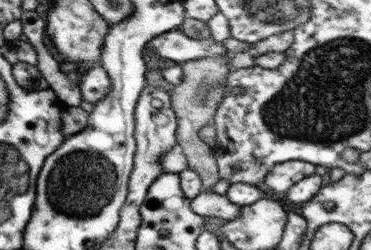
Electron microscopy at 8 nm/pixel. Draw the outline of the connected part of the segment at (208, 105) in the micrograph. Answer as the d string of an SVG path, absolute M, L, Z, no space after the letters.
M226 51L221 56L182 62L183 81L179 85L175 85L170 93L171 106L177 118L176 144L184 153L188 168L199 174L204 192L212 192L213 187L219 182L220 176L216 163L216 150L203 142L198 135L199 131L205 129L205 126L213 124L213 118L223 95L232 87L226 85L227 75L231 72L227 62L234 55L235 53Z

